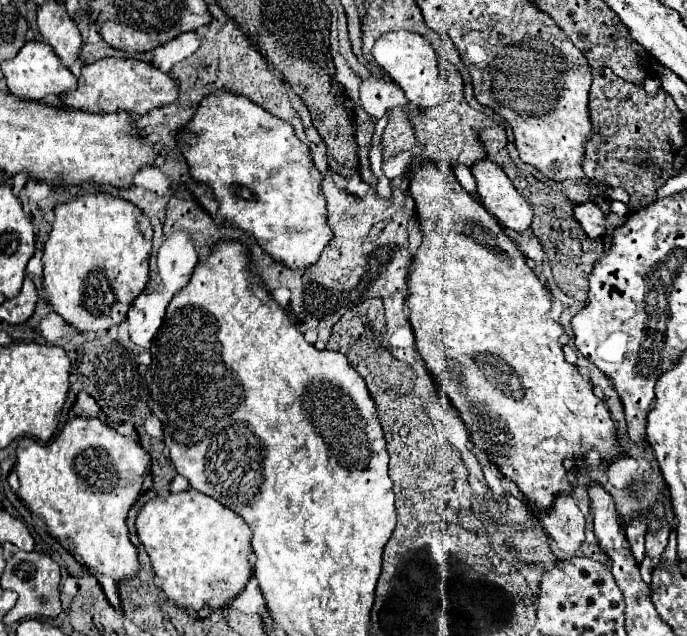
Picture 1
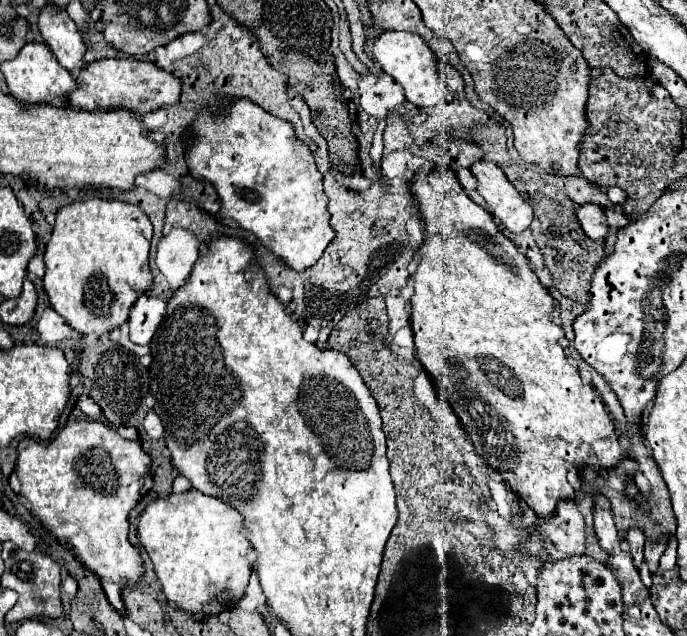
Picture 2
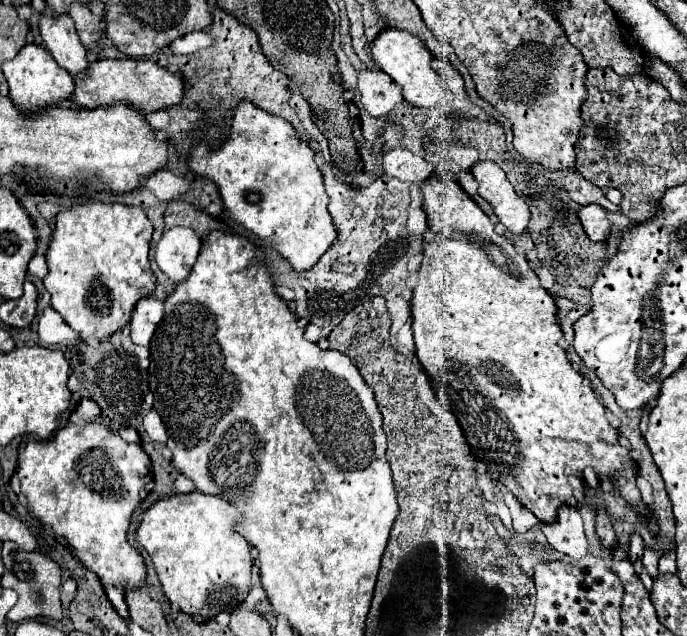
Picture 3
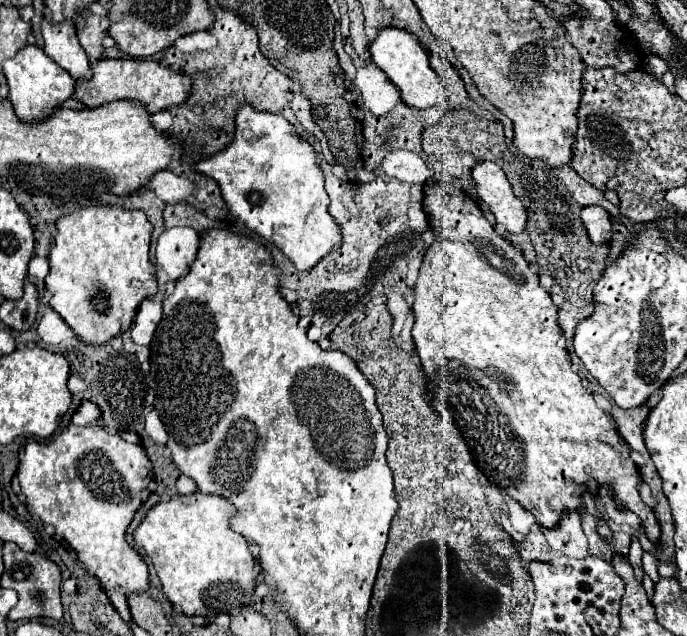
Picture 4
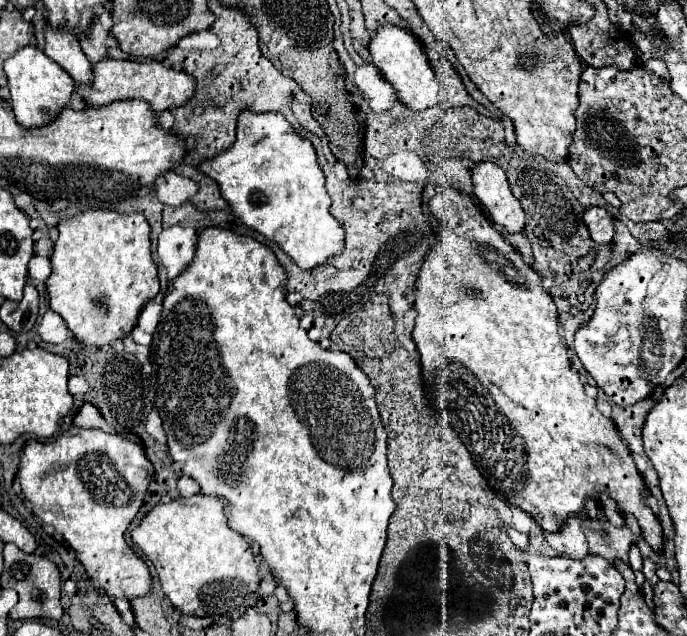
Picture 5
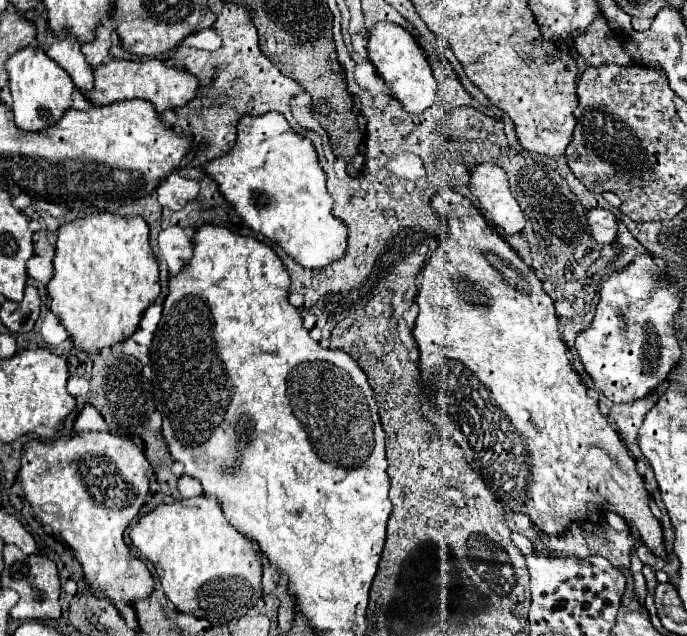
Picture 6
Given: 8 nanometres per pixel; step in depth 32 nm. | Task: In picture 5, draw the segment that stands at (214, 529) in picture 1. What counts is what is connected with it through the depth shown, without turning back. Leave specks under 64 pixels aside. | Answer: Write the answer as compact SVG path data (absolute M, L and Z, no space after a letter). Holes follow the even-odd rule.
M196 494L190 498L174 498L168 504L156 504L140 522L140 526L132 532L132 542L148 556L148 560L154 564L162 590L168 596L168 600L182 610L182 614L190 616L234 616L240 612L246 612L256 602L256 590L258 590L258 562L256 556L250 550L250 544L244 536L234 532L228 526L226 518L226 502L218 496L206 496Z

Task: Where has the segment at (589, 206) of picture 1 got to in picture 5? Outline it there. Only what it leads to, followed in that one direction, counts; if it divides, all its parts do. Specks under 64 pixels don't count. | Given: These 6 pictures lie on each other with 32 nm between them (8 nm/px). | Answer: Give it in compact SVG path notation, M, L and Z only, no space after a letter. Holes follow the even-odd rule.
M586 208L584 224L596 244L610 244L614 236L614 216L604 208Z

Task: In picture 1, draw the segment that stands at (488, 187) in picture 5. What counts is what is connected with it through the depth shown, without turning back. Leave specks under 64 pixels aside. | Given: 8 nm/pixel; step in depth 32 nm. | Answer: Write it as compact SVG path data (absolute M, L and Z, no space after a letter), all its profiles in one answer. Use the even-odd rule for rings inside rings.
M478 160L470 170L476 178L476 190L482 198L482 206L496 216L504 228L516 232L530 228L532 210L498 164L490 160Z

